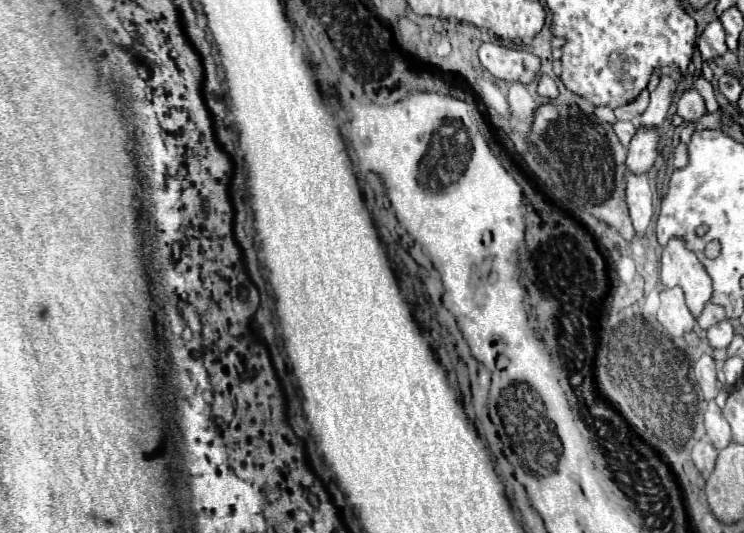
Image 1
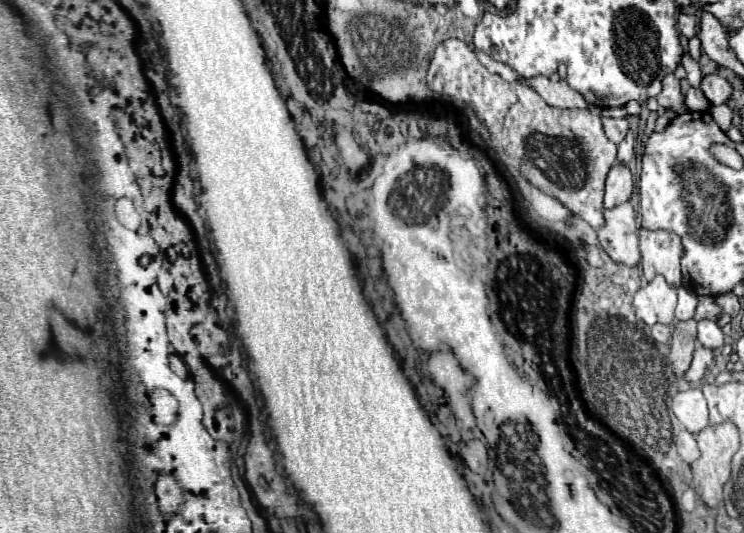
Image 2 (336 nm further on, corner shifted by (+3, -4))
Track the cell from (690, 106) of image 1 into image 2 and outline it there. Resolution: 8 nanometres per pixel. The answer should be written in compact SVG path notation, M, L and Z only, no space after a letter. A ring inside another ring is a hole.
M673 73L665 75L661 81L661 93L657 95L657 103L661 107L669 107L675 113L685 113L685 105L683 105L683 95L679 89L679 79L675 79Z

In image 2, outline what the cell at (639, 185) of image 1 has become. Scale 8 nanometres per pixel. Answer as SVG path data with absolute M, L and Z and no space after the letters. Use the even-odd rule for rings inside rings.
M631 203L605 211L605 223L597 231L601 247L615 263L635 267L641 261L637 243L637 221Z

